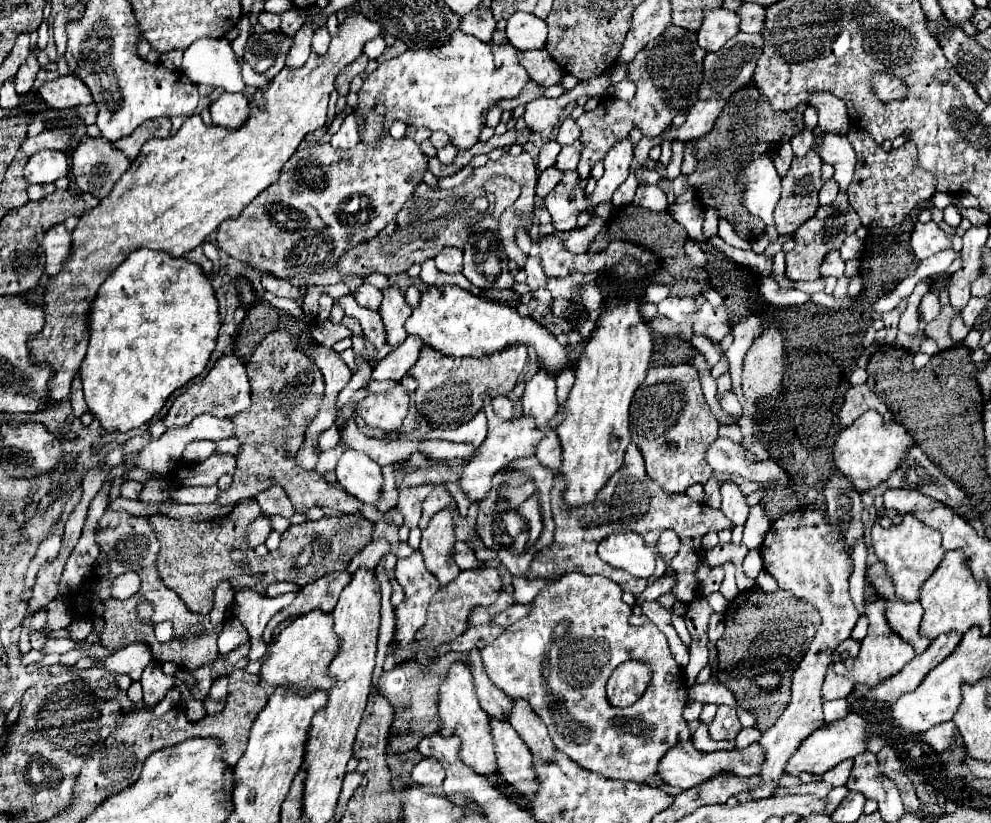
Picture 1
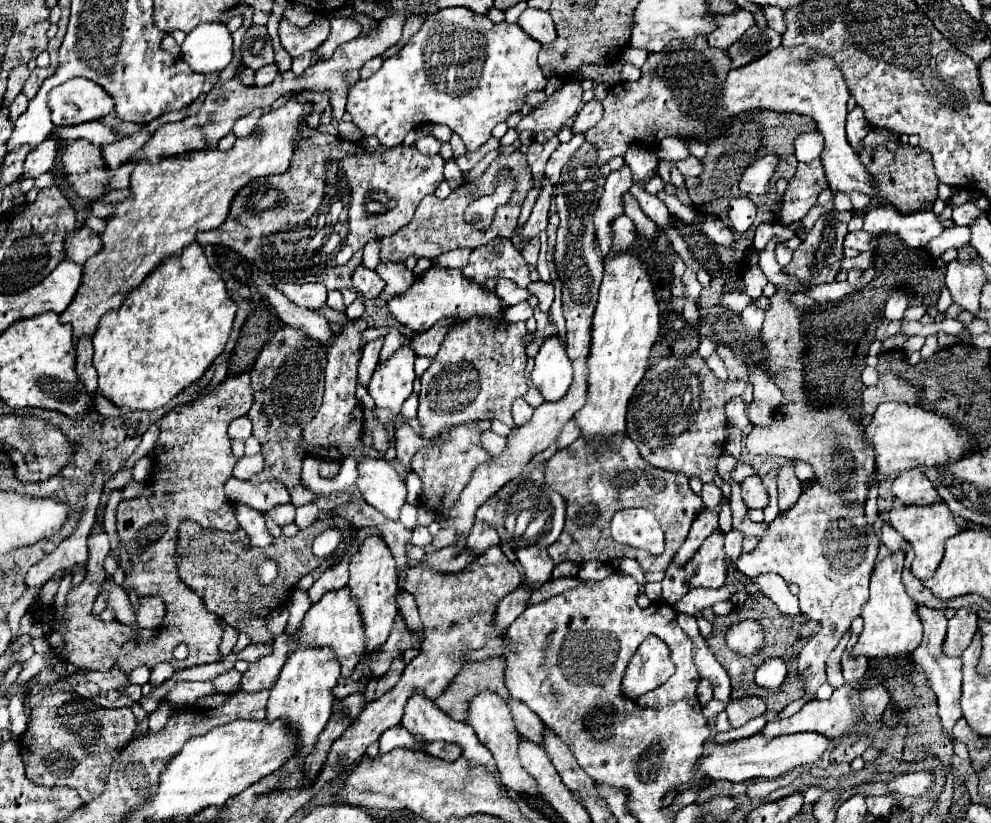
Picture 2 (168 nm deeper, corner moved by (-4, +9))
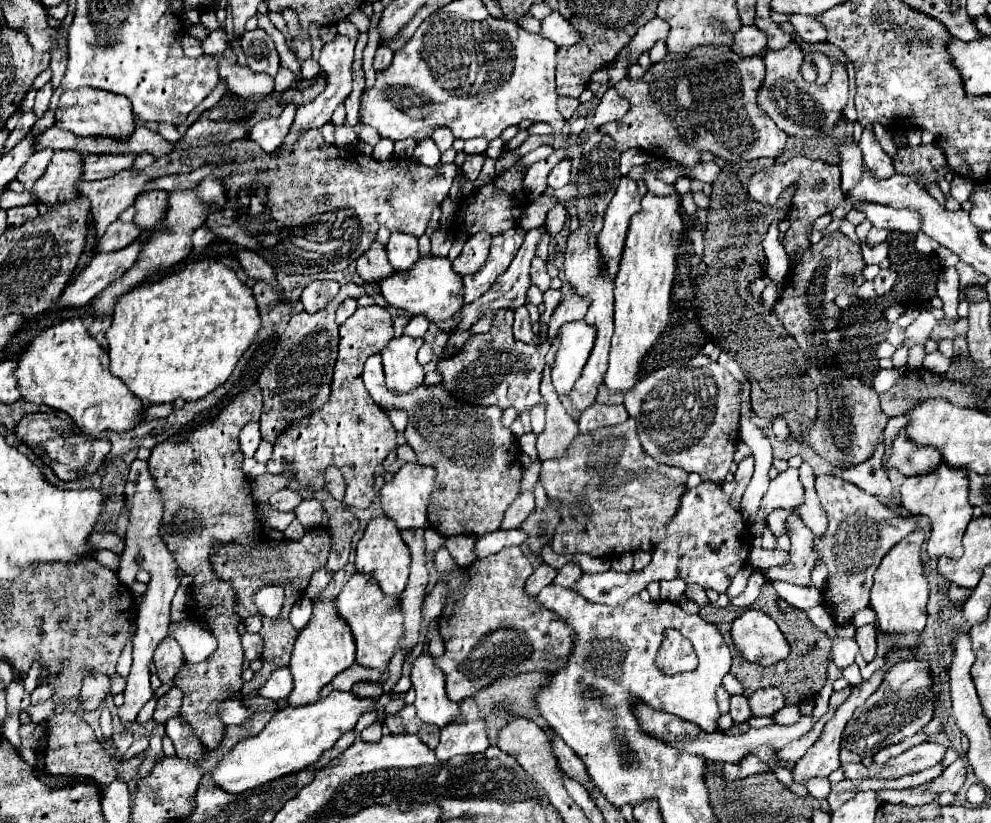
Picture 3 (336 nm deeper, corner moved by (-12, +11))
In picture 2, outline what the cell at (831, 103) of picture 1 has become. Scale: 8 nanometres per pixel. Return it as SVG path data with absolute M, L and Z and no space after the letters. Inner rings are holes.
M855 107L849 115L847 115L847 141L849 145L859 153L863 149L863 139L869 133L869 123L863 115L861 107Z

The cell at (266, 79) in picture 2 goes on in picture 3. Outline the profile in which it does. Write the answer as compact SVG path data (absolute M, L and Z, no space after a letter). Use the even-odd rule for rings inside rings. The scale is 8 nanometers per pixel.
M215 57L219 65L219 77L227 81L227 91L239 97L255 97L273 93L273 77L267 73L253 73L249 67L239 67L235 61Z

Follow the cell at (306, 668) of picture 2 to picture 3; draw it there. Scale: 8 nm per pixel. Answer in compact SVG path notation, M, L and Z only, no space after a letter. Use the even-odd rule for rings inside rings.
M315 603L313 617L307 623L307 627L299 633L295 641L295 649L291 653L289 669L293 673L295 687L287 697L289 707L299 707L307 703L315 703L321 699L321 689L333 681L335 675L351 667L355 661L355 643L353 635L349 633L349 627L341 623L341 617L337 617L335 605L331 603Z

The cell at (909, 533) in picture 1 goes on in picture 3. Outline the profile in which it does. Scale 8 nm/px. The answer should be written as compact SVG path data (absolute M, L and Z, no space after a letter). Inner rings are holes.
M941 463L941 469L929 477L909 477L901 485L901 497L903 497L903 509L909 515L923 515L931 523L931 537L927 541L927 555L929 559L957 559L961 557L961 537L971 521L973 507L967 501L967 471L965 469L953 469L945 463Z

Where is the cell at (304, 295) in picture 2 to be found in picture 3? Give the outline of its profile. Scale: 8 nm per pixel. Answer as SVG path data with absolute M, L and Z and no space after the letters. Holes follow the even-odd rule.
M313 281L303 289L299 301L307 313L317 313L319 309L325 309L329 301L333 301L337 291L337 281Z

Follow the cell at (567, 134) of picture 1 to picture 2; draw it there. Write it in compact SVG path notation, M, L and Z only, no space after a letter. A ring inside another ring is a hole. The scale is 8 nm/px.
M589 101L583 105L583 109L577 113L575 121L573 121L573 133L585 133L591 127L595 127L599 123L599 119L603 117L603 105L601 101Z

